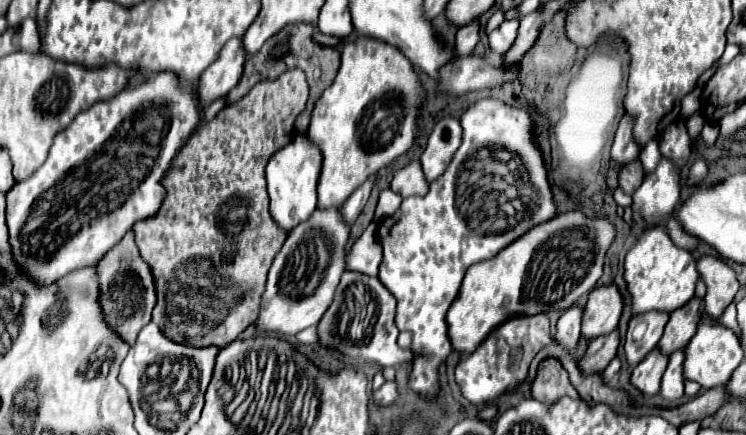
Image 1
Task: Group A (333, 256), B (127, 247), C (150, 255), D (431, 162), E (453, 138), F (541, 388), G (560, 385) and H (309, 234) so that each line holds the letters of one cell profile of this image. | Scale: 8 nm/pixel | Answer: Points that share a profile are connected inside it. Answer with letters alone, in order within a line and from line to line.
A H
B
C
D E
F G

